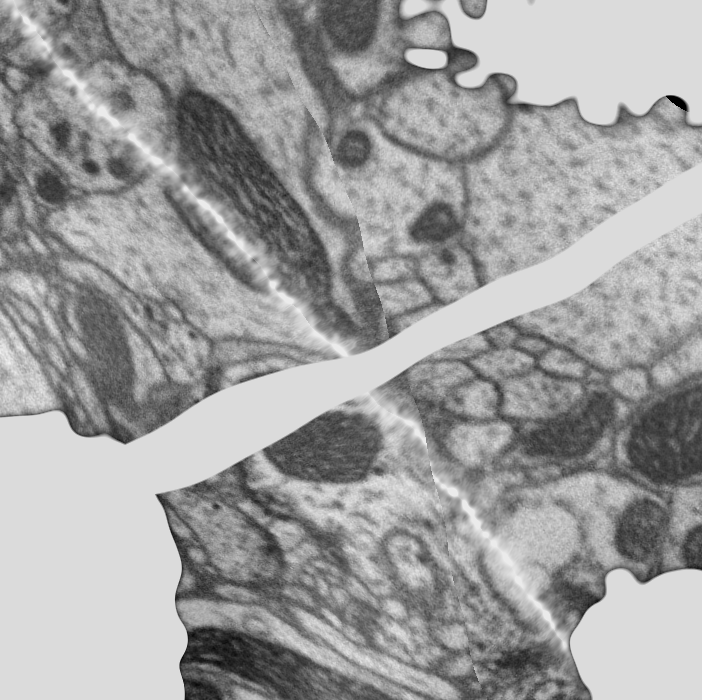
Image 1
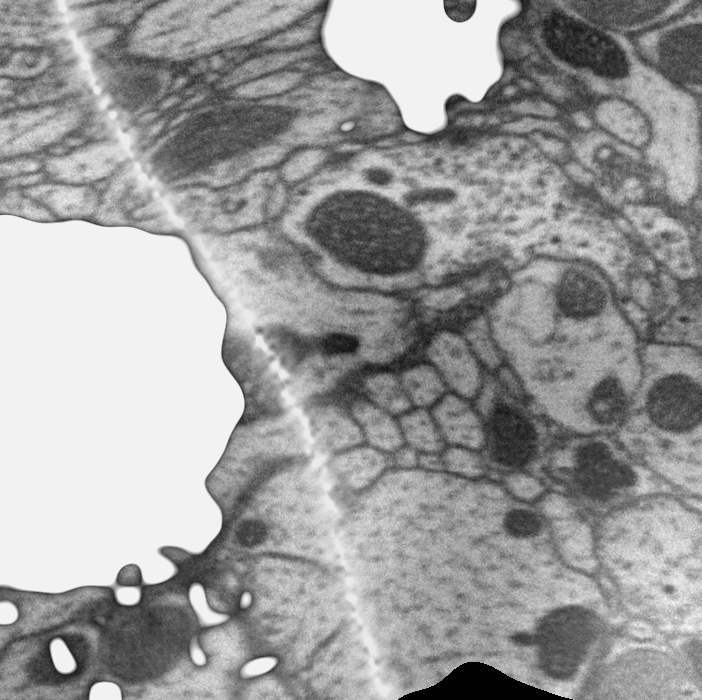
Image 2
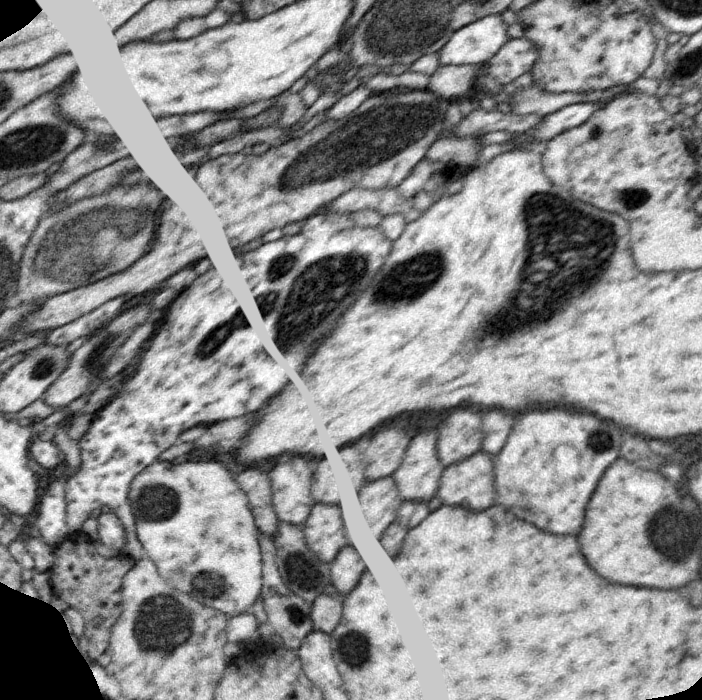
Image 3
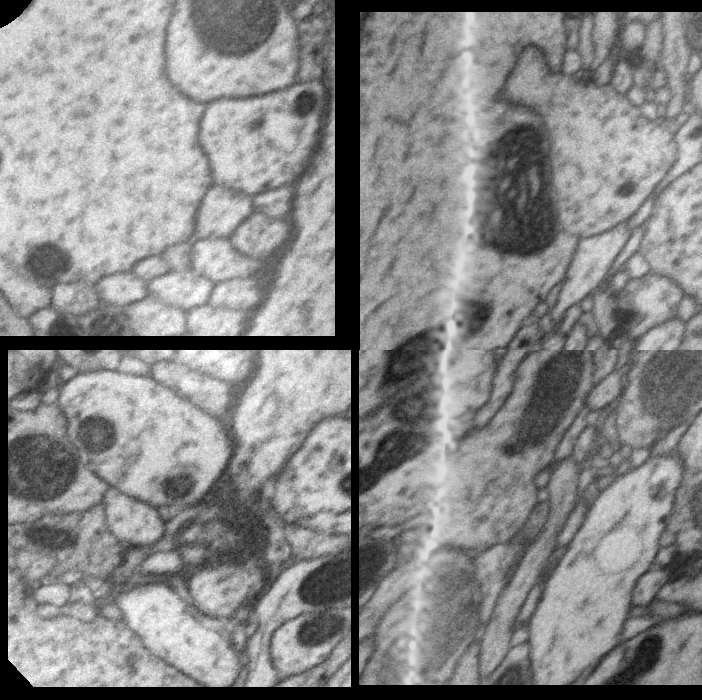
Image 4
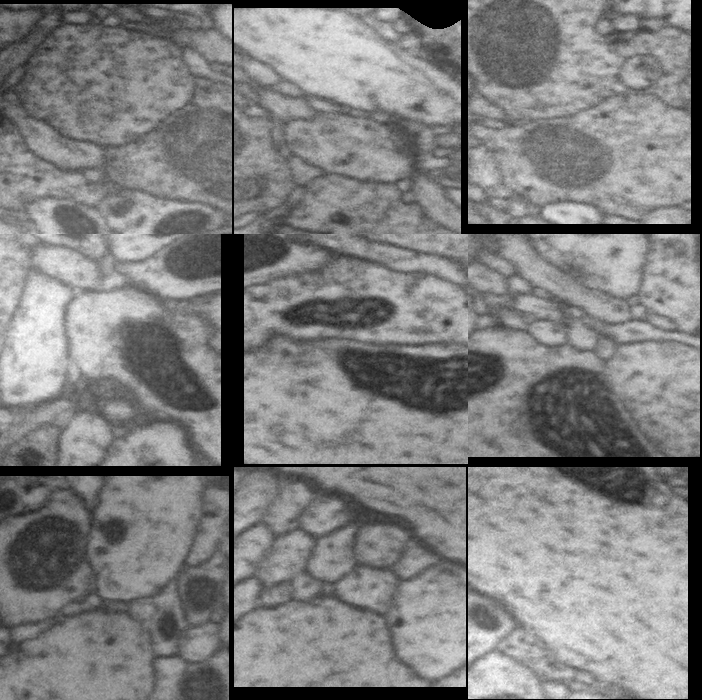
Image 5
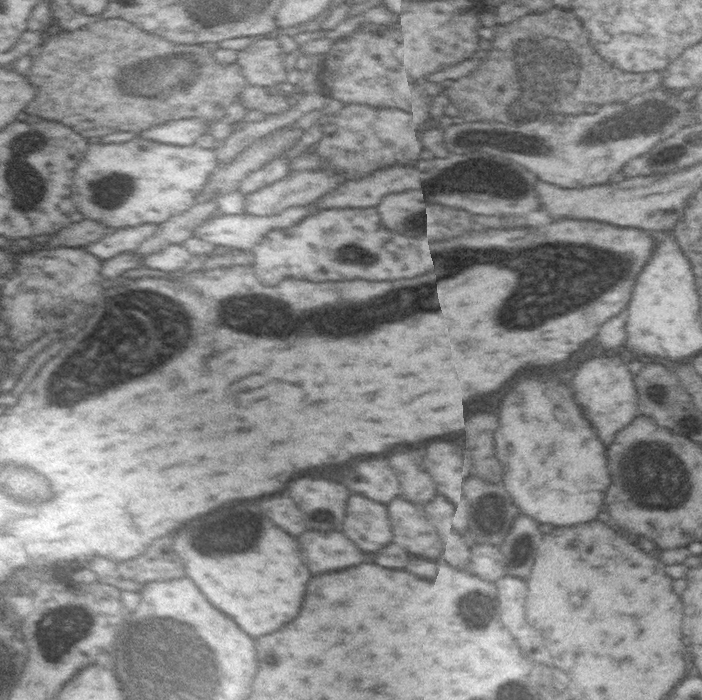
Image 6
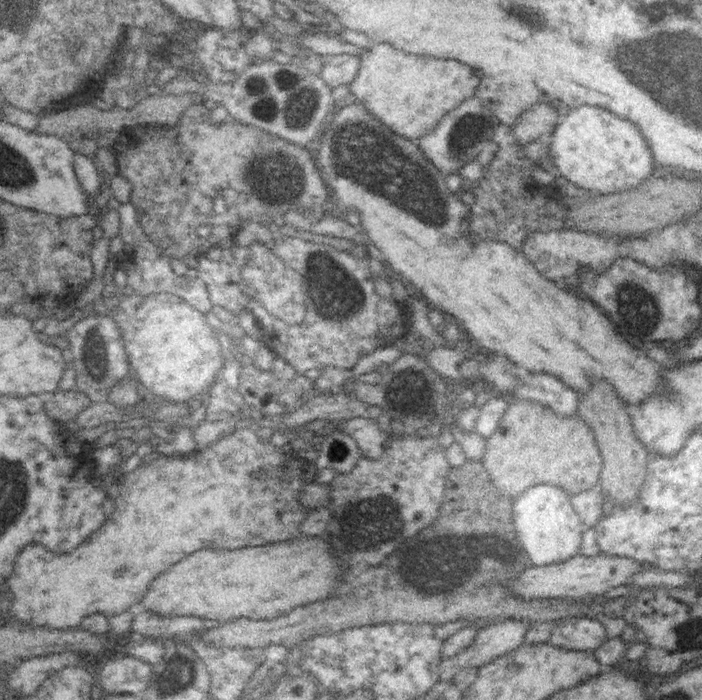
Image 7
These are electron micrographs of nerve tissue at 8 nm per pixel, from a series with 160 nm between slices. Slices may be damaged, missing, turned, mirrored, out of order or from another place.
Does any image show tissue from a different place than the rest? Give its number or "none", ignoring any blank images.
7

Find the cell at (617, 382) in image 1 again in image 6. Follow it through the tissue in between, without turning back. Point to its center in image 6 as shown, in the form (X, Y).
(488, 563)

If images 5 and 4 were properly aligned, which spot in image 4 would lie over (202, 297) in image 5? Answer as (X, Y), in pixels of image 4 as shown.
(313, 542)

